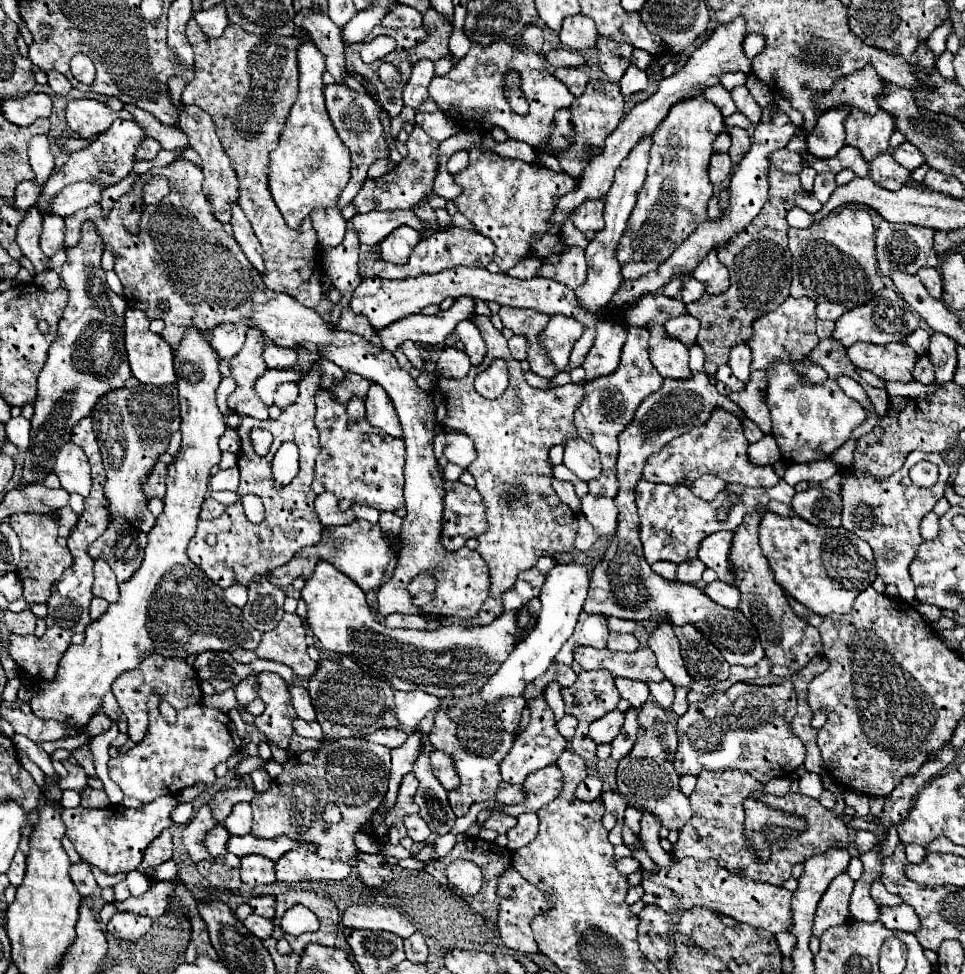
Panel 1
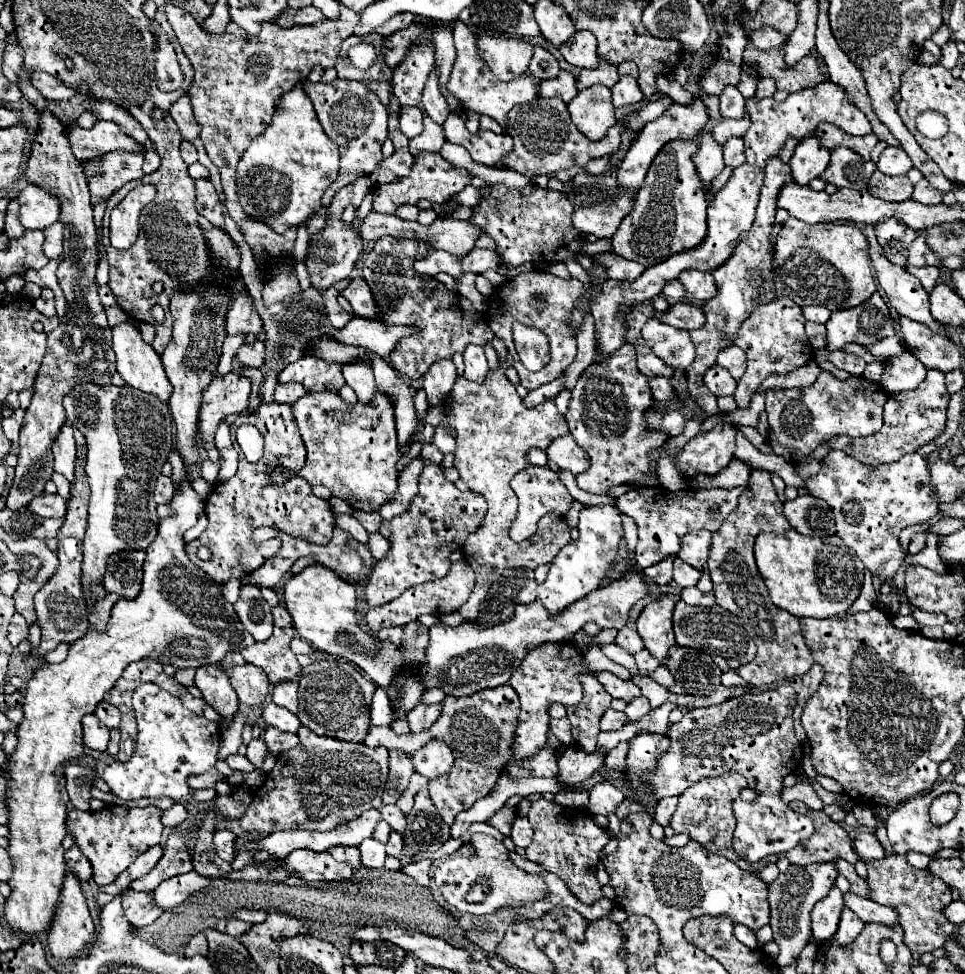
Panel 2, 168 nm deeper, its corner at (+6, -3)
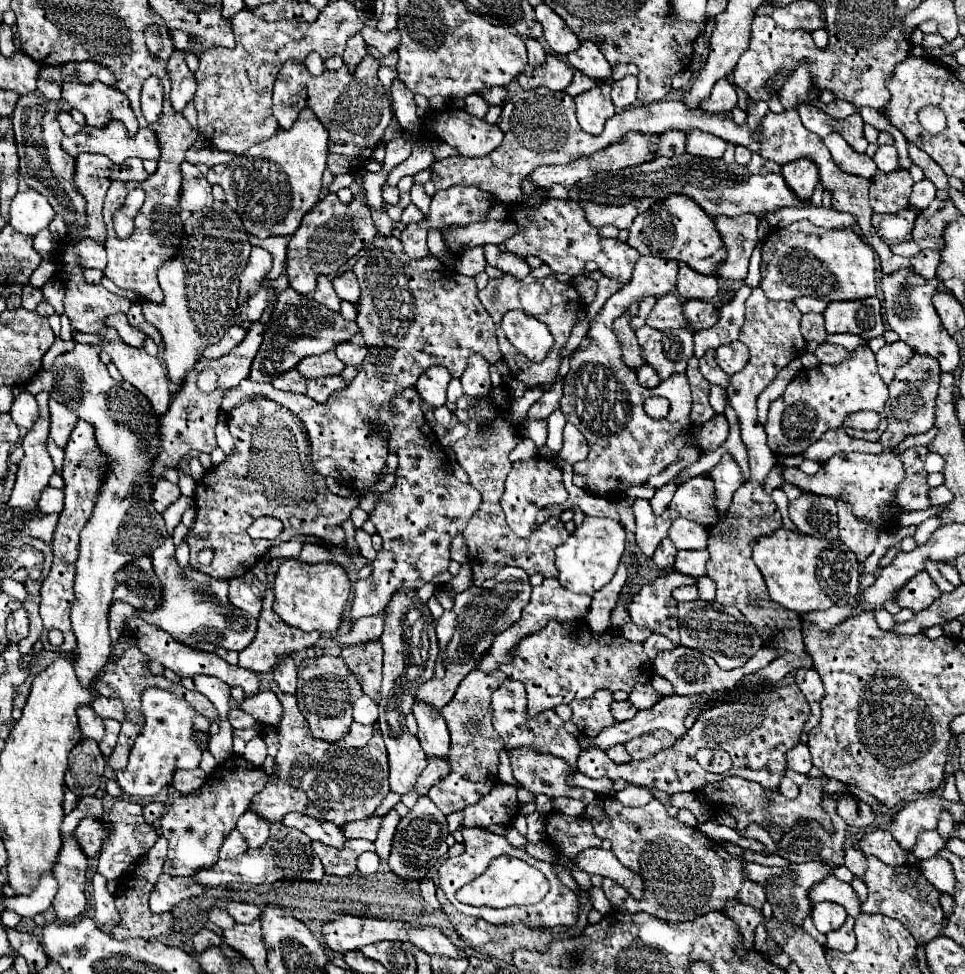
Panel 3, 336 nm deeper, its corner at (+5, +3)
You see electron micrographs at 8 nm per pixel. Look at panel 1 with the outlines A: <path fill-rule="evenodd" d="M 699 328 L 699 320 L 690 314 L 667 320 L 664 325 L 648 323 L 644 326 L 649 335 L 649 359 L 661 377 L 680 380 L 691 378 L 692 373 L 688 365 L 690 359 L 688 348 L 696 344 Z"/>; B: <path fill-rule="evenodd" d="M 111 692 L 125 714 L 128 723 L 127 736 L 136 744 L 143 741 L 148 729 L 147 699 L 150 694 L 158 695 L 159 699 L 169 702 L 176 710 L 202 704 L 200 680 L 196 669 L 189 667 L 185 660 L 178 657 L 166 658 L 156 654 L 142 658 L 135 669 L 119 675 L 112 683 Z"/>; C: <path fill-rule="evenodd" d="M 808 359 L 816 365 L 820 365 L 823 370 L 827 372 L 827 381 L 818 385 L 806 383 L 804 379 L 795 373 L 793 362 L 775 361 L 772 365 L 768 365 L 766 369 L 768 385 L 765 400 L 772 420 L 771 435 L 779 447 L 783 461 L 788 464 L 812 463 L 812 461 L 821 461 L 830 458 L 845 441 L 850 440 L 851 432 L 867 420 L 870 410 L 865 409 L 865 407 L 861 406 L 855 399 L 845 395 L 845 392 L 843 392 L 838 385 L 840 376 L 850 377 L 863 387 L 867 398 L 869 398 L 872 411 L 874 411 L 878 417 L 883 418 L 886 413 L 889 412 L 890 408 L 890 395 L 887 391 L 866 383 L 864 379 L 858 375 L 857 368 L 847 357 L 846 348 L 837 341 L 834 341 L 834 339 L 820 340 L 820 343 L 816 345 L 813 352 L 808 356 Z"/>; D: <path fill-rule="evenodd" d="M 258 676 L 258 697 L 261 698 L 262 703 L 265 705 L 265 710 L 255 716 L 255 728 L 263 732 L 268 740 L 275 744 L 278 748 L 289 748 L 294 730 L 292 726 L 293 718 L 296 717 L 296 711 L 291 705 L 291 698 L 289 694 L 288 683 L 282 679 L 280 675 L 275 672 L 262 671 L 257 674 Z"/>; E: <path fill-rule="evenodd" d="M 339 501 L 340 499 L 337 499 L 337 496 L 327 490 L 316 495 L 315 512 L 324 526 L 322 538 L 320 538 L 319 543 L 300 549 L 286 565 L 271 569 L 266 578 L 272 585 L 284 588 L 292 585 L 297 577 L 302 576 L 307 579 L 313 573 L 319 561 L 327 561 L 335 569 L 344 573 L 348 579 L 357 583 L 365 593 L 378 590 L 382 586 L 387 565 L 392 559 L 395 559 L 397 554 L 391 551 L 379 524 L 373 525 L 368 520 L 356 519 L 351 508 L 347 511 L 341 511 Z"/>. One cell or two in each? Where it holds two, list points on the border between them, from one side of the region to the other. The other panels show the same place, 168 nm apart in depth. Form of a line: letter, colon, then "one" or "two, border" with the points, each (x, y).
A: two, border (664, 325), (663, 328), (666, 333), (677, 338), (687, 348)
B: one
C: one
D: one
E: two, border (356, 519), (346, 524), (324, 528)

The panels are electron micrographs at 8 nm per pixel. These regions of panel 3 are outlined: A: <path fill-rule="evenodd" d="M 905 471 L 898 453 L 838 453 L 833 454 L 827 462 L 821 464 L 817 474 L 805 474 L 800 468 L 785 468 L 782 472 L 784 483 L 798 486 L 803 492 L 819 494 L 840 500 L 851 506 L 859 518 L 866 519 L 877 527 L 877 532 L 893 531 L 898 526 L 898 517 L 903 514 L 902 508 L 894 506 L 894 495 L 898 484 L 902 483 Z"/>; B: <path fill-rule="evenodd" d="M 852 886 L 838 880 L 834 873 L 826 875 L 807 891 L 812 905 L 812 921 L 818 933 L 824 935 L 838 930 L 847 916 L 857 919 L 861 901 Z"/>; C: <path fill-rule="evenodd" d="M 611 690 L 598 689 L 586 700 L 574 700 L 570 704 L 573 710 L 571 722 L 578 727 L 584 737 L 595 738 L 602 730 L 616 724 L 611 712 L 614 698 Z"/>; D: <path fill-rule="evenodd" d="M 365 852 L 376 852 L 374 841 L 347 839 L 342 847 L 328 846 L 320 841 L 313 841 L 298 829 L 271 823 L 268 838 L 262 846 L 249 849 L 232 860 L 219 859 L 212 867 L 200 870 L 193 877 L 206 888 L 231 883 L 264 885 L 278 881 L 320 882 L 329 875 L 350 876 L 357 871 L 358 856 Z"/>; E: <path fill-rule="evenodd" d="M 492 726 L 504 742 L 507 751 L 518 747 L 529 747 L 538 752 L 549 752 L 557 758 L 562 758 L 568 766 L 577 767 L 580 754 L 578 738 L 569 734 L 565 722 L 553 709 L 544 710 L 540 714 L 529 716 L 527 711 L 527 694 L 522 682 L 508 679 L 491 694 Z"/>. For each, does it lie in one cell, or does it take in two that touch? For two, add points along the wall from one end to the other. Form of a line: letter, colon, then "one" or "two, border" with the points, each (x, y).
A: one
B: two, border (812, 906), (819, 901), (827, 900), (840, 905), (848, 915)
C: one
D: two, border (313, 841), (312, 849), (321, 862), (327, 876)
E: one

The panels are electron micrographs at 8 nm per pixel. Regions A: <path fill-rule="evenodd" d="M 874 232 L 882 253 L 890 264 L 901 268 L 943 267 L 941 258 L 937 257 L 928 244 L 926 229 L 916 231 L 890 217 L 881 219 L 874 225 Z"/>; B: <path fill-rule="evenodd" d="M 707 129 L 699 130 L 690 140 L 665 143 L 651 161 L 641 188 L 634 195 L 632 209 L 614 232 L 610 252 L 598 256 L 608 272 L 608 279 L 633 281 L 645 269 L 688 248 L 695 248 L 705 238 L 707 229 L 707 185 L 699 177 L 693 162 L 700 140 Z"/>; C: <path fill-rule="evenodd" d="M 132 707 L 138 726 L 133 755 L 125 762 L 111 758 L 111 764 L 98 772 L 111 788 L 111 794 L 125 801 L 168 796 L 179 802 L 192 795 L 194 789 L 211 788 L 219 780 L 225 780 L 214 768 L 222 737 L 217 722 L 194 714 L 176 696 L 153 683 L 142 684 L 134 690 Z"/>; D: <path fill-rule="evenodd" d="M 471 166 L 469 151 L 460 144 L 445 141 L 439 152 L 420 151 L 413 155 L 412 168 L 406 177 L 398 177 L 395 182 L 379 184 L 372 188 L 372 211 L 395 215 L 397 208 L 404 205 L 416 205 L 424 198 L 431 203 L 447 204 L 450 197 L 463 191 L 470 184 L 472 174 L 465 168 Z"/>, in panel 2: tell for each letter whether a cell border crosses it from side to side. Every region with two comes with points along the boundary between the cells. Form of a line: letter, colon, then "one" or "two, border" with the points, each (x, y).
A: two, border (917, 231), (907, 250), (908, 265)
B: two, border (610, 251), (629, 260), (637, 261), (645, 268)
C: two, border (213, 768), (199, 774), (194, 774), (188, 780), (193, 789)
D: two, border (438, 153), (454, 167), (463, 169)

